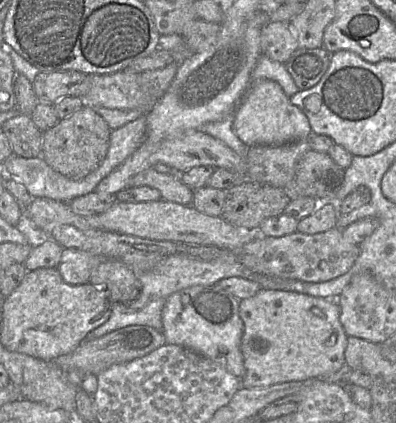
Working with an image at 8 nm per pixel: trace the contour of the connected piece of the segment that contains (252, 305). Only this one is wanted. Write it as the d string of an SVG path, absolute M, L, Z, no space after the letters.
M261 289L254 296L240 300L239 315L244 324L241 351L245 375L241 387L258 388L291 381L302 381L334 374L345 364L344 352L348 335L339 319L338 302L293 291Z

